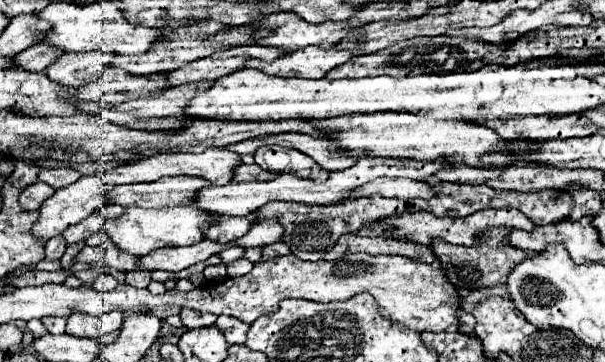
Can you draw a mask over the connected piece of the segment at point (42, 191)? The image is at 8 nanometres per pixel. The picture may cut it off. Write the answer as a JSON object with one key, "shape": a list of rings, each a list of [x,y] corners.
{"shape":[[[34,183],[20,195],[20,205],[26,211],[36,211],[36,209],[40,209],[42,201],[46,201],[46,197],[54,195],[54,191],[56,189],[50,187],[48,183]]]}

